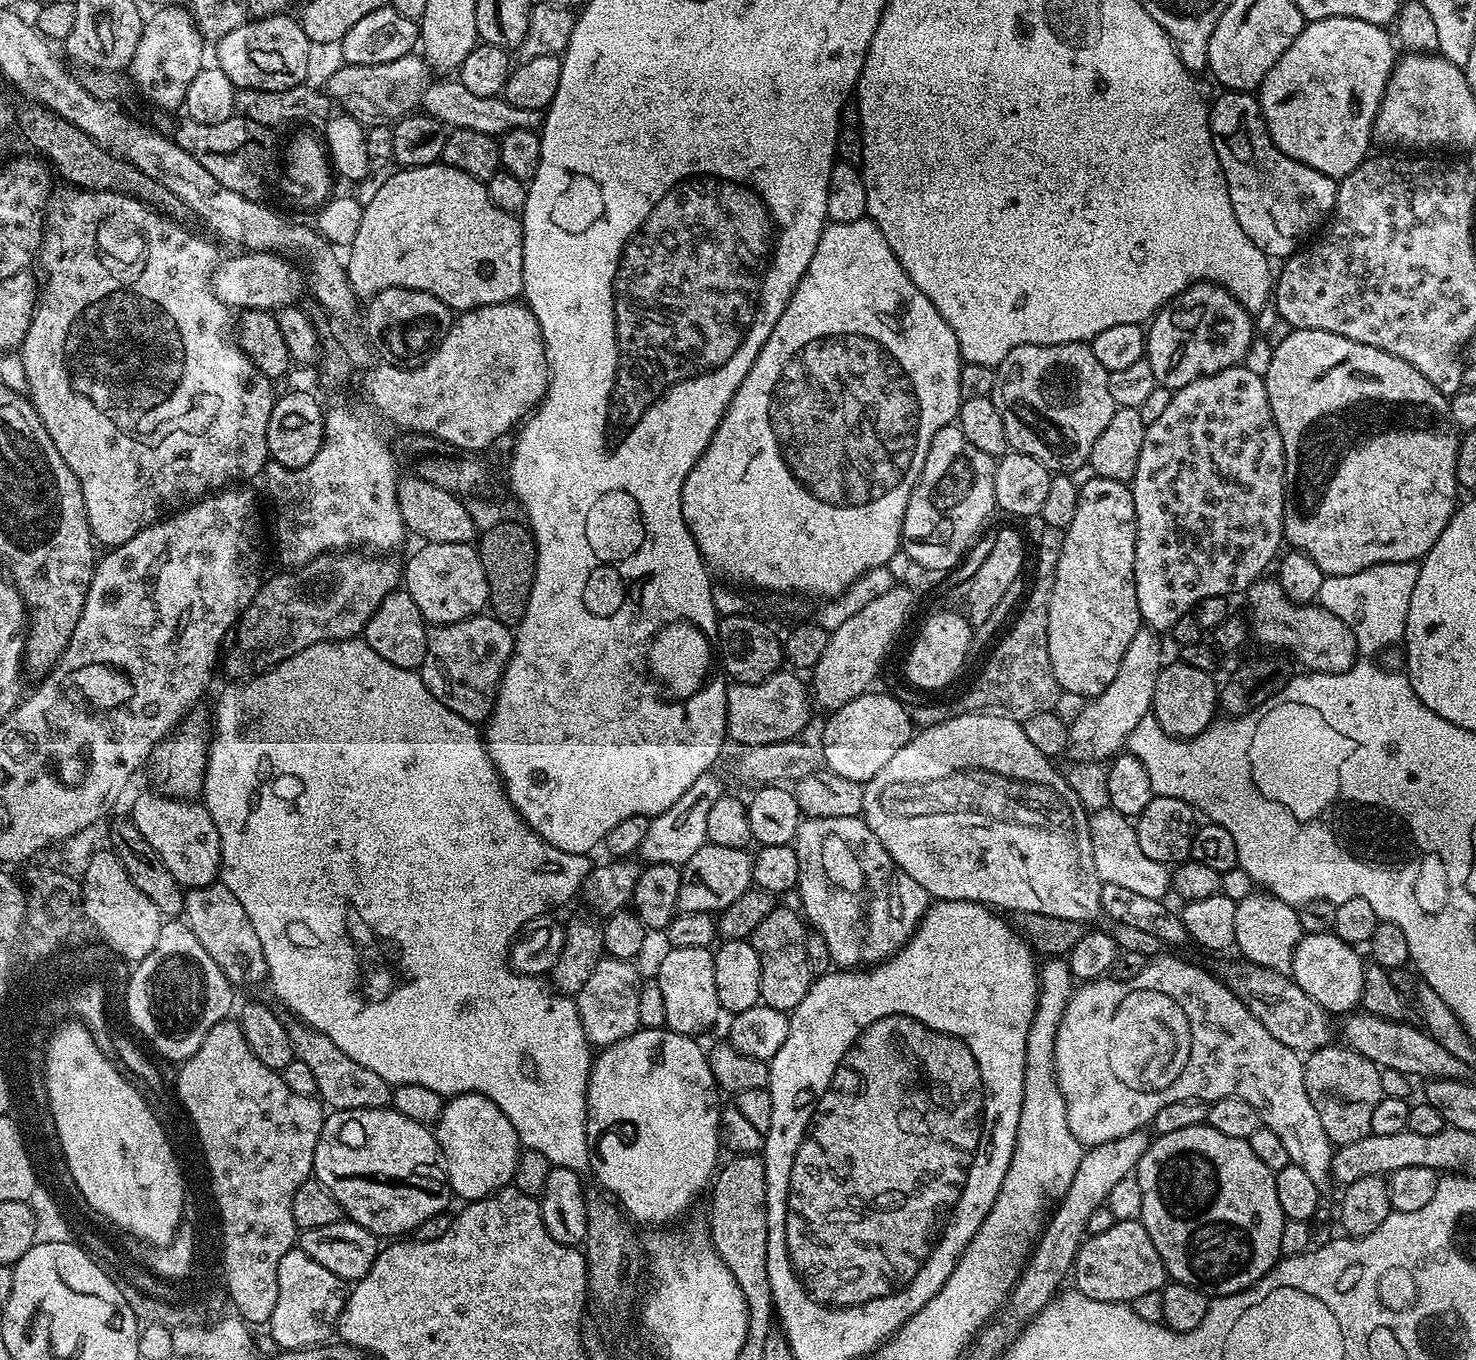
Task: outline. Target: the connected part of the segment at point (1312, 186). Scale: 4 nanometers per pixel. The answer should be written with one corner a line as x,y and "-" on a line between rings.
1223,91
1216,100
1213,99
1209,109
1209,124
1215,153
1218,154
1219,165
1222,166
1226,178
1227,190
1239,226
1269,259
1285,260
1292,256
1310,238
1308,236
1322,220
1325,221
1332,214
1336,204
1337,181
1291,159
1274,146
1264,115
1261,114
1259,99
1253,93

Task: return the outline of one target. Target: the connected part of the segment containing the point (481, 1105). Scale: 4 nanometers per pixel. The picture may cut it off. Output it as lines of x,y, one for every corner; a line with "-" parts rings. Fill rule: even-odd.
468,1092
466,1095
453,1096
445,1103
440,1119
434,1125
436,1145
440,1147
440,1154
444,1171
448,1173
448,1184
461,1201
484,1200
494,1196
502,1188
509,1187
515,1181
516,1167
522,1155
522,1145
514,1126
510,1126
510,1118
477,1092

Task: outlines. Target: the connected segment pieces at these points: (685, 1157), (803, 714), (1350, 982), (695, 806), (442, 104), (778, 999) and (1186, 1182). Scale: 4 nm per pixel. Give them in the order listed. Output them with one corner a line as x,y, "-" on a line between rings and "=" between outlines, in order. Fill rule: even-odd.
637,1028
634,1034
622,1038
611,1044
609,1048
599,1049
598,1055
592,1062
592,1073
588,1079
588,1167
591,1175
596,1175
595,1183
603,1191
613,1197
621,1209
637,1225
640,1224
668,1224
676,1220
696,1200
696,1195
713,1183
718,1172
716,1159
722,1153
720,1139
720,1110
722,1107
722,1093
716,1086
716,1079
708,1065
705,1049
699,1048
697,1041
690,1036
683,1036
667,1028
=
792,670
775,672
757,684
733,683
728,690
726,718
728,719
728,740
737,745
773,744
783,740
794,740
808,724
810,692
=
1333,931
1309,932
1301,935
1298,946
1294,950
1290,979
1327,1013
1351,1014
1361,1007
1362,978
1366,967
1365,961
1360,961
1360,956
1356,952
1359,951
1353,945
1342,942
1342,938
1338,938
=
716,774
698,778
698,782
694,782
694,786
690,786
690,790
686,790
686,794
682,794
682,798
674,802
674,806
651,817
650,830
646,830
646,839
642,841
638,853
639,859
648,864
687,864
688,859
693,857
703,844
708,843
706,818
710,818
710,809
714,807
714,802
718,802
721,794
722,788
=
456,78
440,80
437,84
436,82
437,80
425,91
422,108
427,115
438,118
449,129
478,130
478,134
499,138
514,130
536,130
541,127
541,109
516,108
513,104
505,102
500,96
473,94
472,91
466,90
466,86
462,86
459,79
=
777,906
750,937
750,942
758,954
758,962
762,966
762,1003
789,1014
796,1009
798,1002
802,1002
802,998
806,998
814,979
810,958
806,958
806,942
810,928
805,917
797,909
796,912
792,908
=
1206,1122
1156,1136
1142,1154
1135,1173
1142,1186
1142,1214
1139,1221
1150,1234
1164,1269
1175,1283
1194,1286
1209,1297
1229,1296
1256,1284
1281,1259
1284,1215
1278,1206
1274,1173
1255,1156
1242,1138
1229,1138

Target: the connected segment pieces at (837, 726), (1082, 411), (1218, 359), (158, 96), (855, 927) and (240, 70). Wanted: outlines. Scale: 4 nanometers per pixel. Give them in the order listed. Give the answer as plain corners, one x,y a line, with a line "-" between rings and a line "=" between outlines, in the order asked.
869,690
864,695
846,702
846,706
835,709
832,716
824,724
824,740
822,751
827,771
842,774
842,778
850,778
850,782
867,784
906,746
906,742
914,735
914,720
904,709
900,700
887,696
884,692
=
1084,342
1014,346
996,368
996,385
991,395
998,414
1002,414
1002,426
1006,426
1009,449
1038,458
1053,474
1072,474
1075,468
1085,467
1098,434
1106,430
1117,410
1114,398
1110,398
1108,373
=
1201,282
1165,304
1146,328
1146,359
1154,366
1161,388
1178,389
1203,376
1237,367
1247,357
1254,339
1253,317
1219,284
=
187,7
160,8
153,16
147,17
142,38
138,42
138,50
134,50
134,58
130,65
131,83
150,103
157,104
160,108
183,109
190,82
194,81
194,76
205,67
204,47
206,47
204,35
198,30
196,20
=
860,816
801,819
796,831
794,847
798,858
798,870
800,871
798,893
800,892
800,900
804,903
804,908
802,907
803,915
818,935
826,938
826,946
830,946
830,958
837,969
860,970
865,966
883,964
916,932
916,925
920,923
920,919
923,918
930,907
928,892
922,890
922,886
918,886
918,882
914,882
914,878
910,878
910,874
906,874
902,869
896,867
896,863
890,858
890,854
886,854
886,846
882,846
882,842
878,842
878,838
874,838
874,830
870,830
870,826
865,824
=
281,14
255,20
238,30
230,30
221,40
215,41
215,63
230,78
237,89
253,88
262,91
280,91
298,87
309,78
314,46
306,38
299,19

